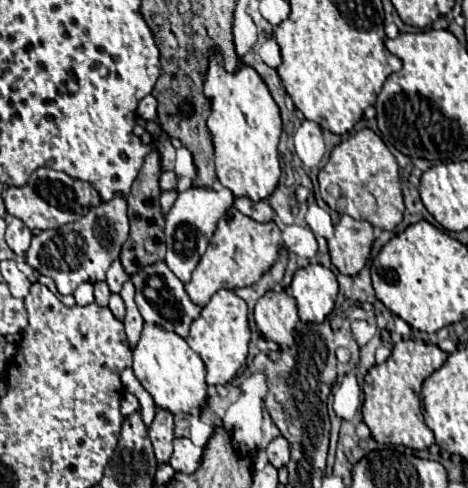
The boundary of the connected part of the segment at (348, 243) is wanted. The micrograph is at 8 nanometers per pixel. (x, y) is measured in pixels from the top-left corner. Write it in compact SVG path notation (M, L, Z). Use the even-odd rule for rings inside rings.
M342 214L340 222L334 226L334 236L328 240L332 264L340 274L356 276L366 266L372 244L374 228L364 220L354 220L348 214Z

